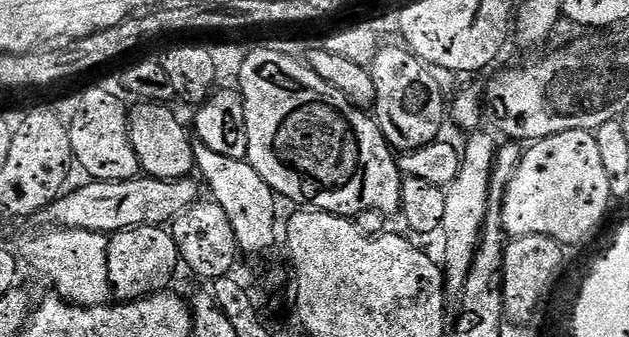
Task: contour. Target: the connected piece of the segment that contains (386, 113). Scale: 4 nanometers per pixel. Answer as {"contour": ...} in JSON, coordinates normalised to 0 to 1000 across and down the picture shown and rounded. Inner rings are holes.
{"contour":[[[638,131],[607,134],[593,169],[590,217],[599,288],[596,359],[626,448],[666,445],[703,407],[707,356],[711,368],[711,279],[701,267],[693,217],[671,172]]]}

